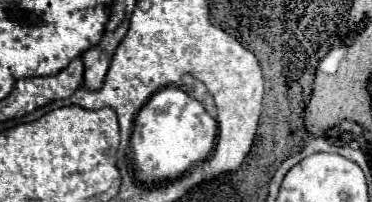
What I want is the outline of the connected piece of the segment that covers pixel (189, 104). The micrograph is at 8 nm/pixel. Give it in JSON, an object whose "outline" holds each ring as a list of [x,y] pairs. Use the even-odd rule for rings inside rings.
{"outline":[[[164,87],[154,93],[138,111],[132,131],[132,161],[140,183],[156,183],[182,177],[190,165],[204,159],[216,139],[216,121],[204,107],[180,87]]]}

